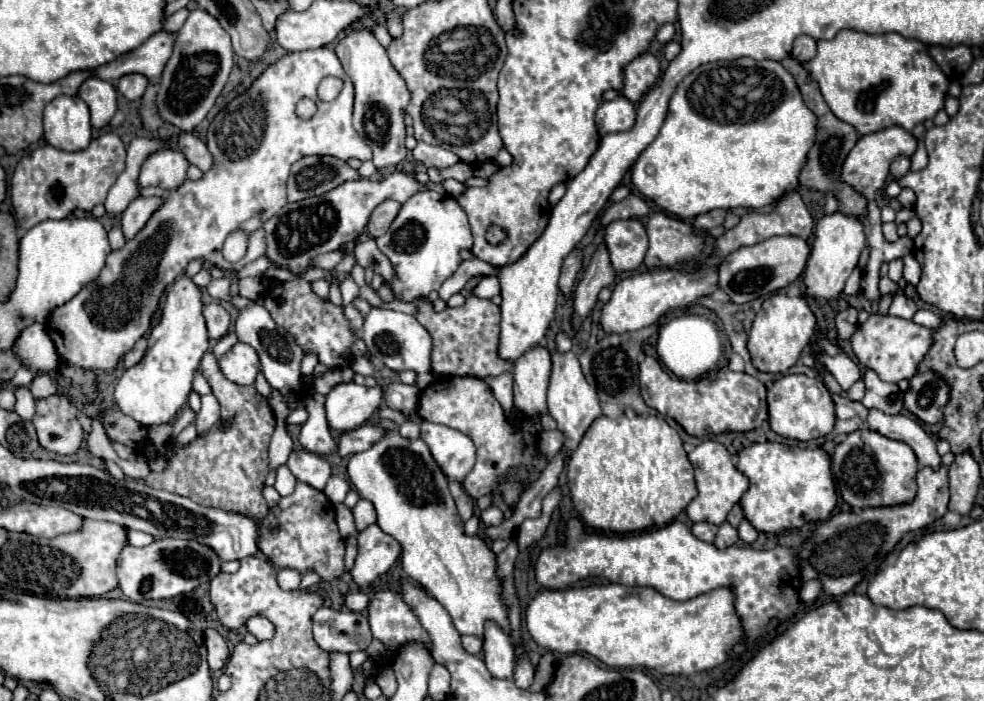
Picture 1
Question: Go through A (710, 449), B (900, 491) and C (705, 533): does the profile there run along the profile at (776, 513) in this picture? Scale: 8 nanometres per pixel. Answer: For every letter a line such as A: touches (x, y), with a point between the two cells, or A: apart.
A: touches (745, 475)
B: touches (832, 471)
C: apart

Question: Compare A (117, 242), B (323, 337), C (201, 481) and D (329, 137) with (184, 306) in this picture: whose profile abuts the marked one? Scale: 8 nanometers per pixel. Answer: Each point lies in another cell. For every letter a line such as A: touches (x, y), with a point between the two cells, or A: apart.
A: apart
B: apart
C: touches (202, 357)
D: touches (171, 284)

